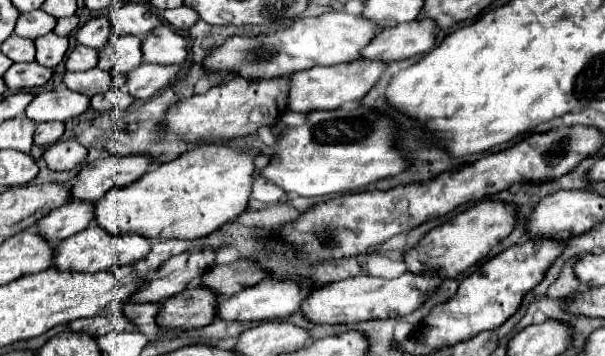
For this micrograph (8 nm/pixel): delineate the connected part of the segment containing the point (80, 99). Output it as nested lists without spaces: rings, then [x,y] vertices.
[[[55,89],[35,95],[31,105],[27,105],[25,115],[35,121],[67,121],[89,109],[89,99],[85,95],[73,93],[69,89]]]

